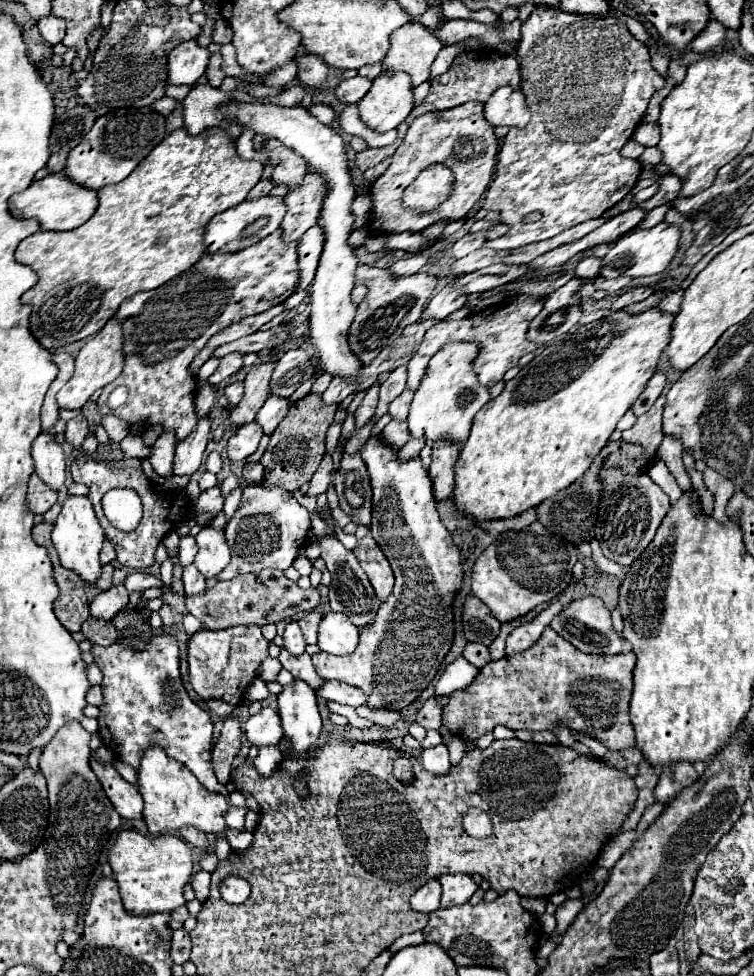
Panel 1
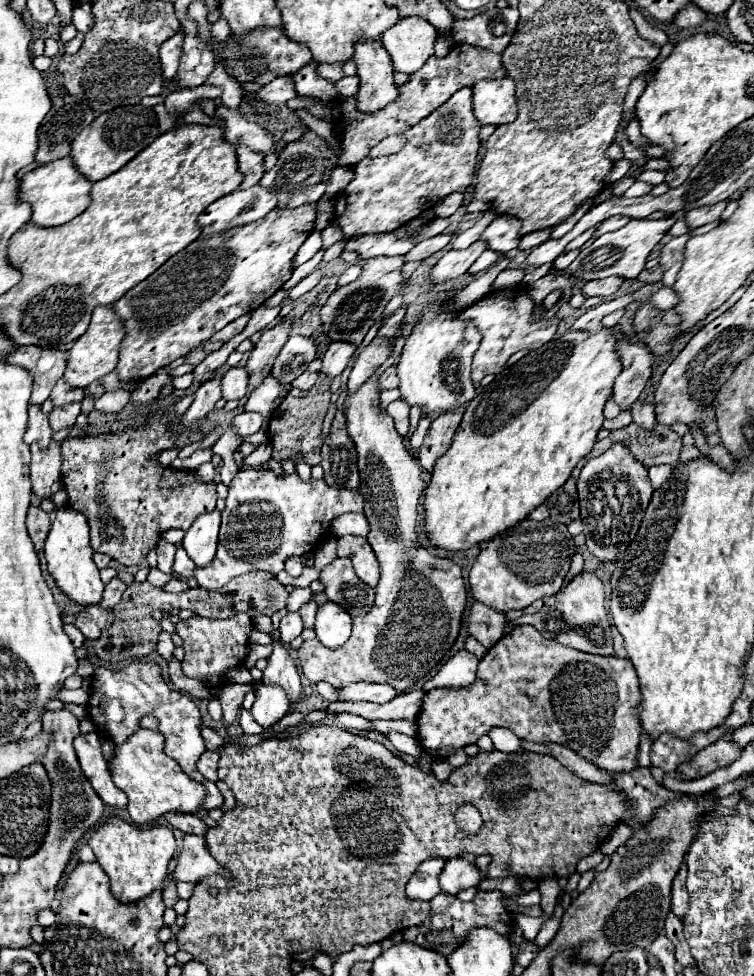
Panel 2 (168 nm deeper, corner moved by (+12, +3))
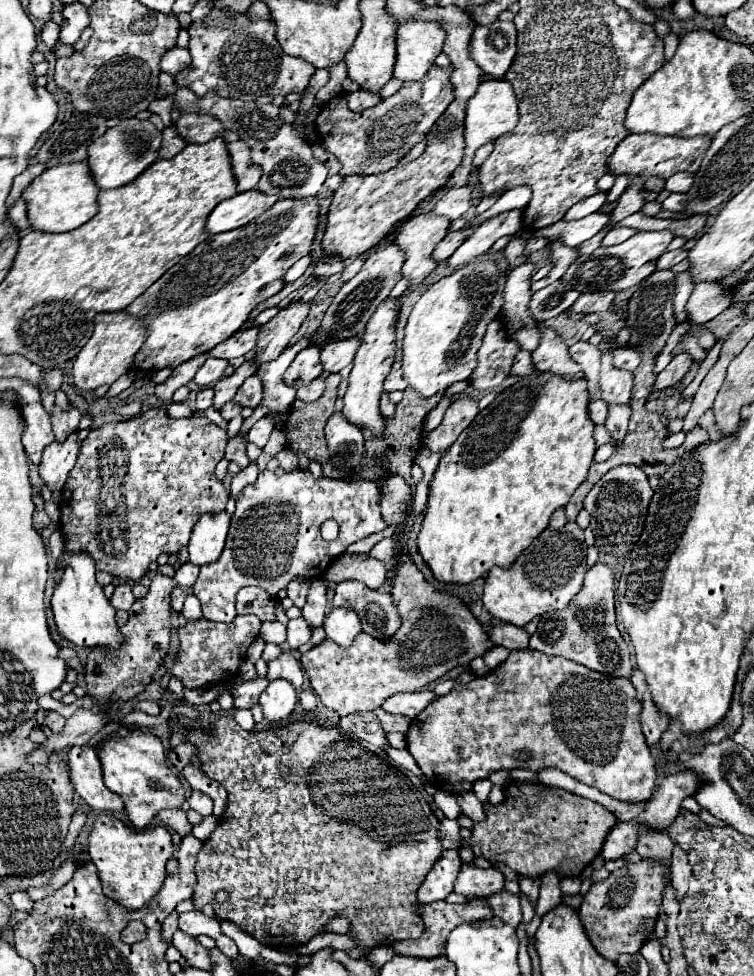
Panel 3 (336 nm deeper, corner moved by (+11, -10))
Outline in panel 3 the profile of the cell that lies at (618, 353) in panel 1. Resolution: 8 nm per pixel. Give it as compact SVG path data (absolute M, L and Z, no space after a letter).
M533 373L517 379L483 409L439 461L429 487L429 503L417 535L417 551L441 583L467 585L485 577L491 567L509 567L513 559L539 537L551 515L569 503L573 491L587 479L593 463L593 421L587 415L587 381L565 381L553 373Z

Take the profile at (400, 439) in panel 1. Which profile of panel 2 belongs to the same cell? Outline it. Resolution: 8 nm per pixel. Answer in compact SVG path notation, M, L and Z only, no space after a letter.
M396 400L396 402L392 402L388 408L386 408L386 412L388 412L388 416L394 420L394 424L396 424L396 430L398 430L398 434L406 434L406 430L408 430L408 410L410 410L410 406L408 404L404 404L404 400Z

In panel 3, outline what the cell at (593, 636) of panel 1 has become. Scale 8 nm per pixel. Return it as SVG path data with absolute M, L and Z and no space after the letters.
M595 563L593 567L589 567L583 589L573 597L573 601L563 611L553 611L541 617L537 631L531 635L531 649L571 659L609 677L629 679L633 673L633 663L629 645L623 641L617 629L613 583L615 577L609 565Z

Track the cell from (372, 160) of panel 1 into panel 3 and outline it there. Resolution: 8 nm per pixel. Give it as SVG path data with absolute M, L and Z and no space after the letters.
M433 65L423 79L403 83L403 87L395 95L383 99L373 109L361 113L353 113L347 107L345 93L339 93L333 99L329 99L317 115L315 127L321 137L321 145L341 161L343 167L339 175L373 175L397 167L399 159L405 157L411 147L425 139L433 123L453 101L449 73L449 67L441 69Z

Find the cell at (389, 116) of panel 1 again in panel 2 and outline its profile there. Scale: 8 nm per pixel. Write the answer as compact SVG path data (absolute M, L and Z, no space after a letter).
M378 40L356 44L354 62L358 68L360 88L356 104L360 112L378 112L398 96L398 84L394 82L394 68L388 52Z

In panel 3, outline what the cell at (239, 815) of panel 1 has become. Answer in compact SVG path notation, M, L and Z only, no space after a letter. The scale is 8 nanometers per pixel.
M193 791L193 793L191 793L191 797L187 799L187 803L191 805L191 809L199 811L203 817L213 815L213 799L211 799L211 797L207 797L207 795L203 795L203 793Z

